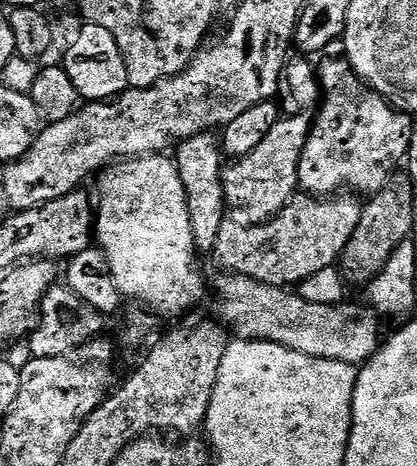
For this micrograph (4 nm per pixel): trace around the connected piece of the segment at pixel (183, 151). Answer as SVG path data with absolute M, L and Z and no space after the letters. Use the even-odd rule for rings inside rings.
M209 134L192 136L176 145L175 163L179 170L179 178L183 182L183 190L187 194L187 210L191 214L191 230L195 238L198 253L212 253L215 238L219 236L219 226L227 218L227 205L225 191L221 182L223 171L223 153L220 143L215 142ZM213 139L213 140L212 140Z

